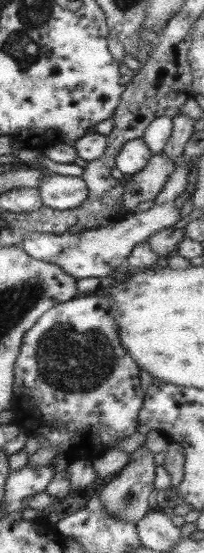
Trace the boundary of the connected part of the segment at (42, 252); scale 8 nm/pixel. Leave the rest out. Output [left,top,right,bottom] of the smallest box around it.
[19,201,180,282]

